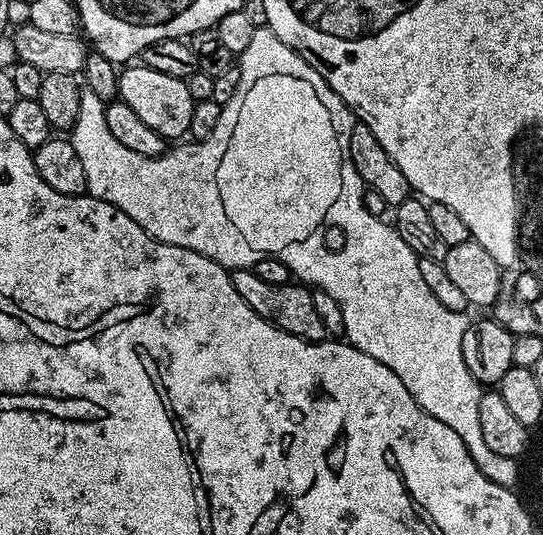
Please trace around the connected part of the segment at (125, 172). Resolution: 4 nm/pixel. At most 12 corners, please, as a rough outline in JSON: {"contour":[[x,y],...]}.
{"contour":[[269,27],[203,139],[140,157],[83,90],[87,192],[329,293],[488,481],[468,326],[366,208],[350,107]]}

